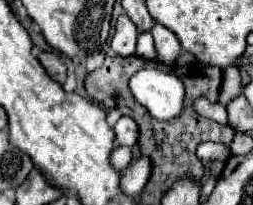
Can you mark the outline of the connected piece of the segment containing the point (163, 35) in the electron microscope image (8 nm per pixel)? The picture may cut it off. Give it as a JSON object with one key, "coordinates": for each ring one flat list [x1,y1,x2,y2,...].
{"coordinates":[[155,24,153,30,151,30,153,38,155,38,155,52,157,52,157,60,161,64,177,64,183,48,177,40,177,36,169,30,169,28,163,28,161,24]]}

